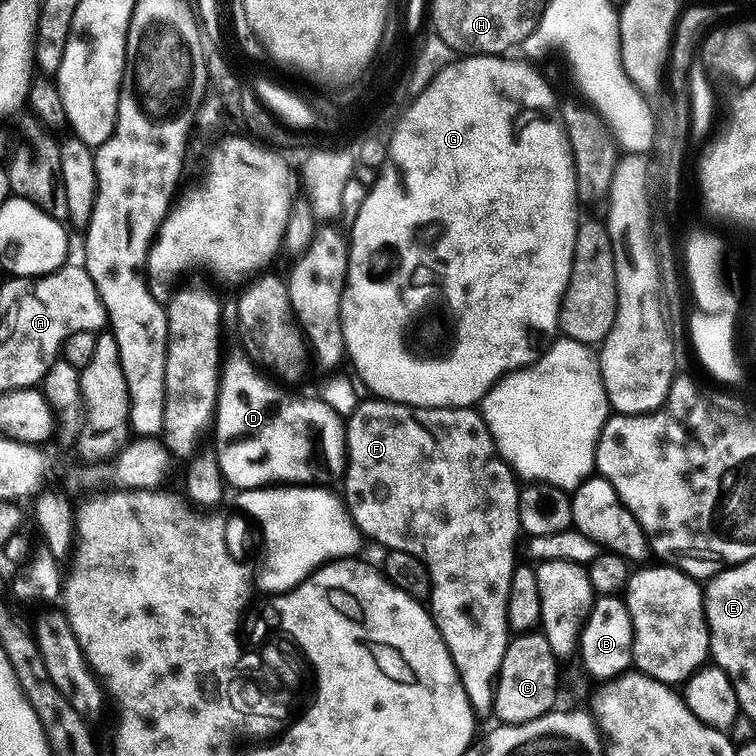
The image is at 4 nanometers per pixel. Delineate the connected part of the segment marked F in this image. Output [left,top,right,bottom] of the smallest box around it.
[342,398,522,717]

